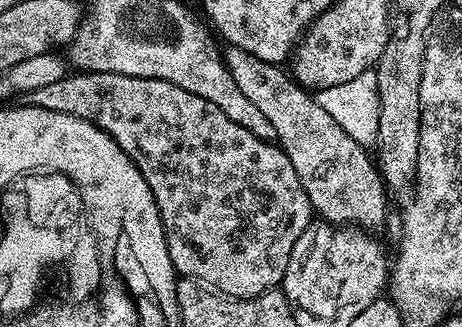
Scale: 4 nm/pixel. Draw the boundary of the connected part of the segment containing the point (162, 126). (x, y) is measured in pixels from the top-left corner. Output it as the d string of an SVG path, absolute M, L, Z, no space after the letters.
M76 71L61 78L61 82L52 82L50 86L41 86L41 90L30 93L29 100L34 107L44 108L57 114L73 114L77 118L96 124L102 132L109 134L125 154L141 170L145 182L149 182L149 190L153 190L153 198L157 210L161 214L163 223L163 238L165 242L165 253L171 259L171 264L183 278L190 278L199 281L200 284L237 300L248 300L250 296L259 296L262 292L268 292L271 288L279 288L283 282L283 275L289 258L293 251L293 246L301 238L302 232L312 224L313 213L309 194L301 186L301 178L297 178L297 170L293 170L293 162L283 153L283 149L278 143L262 140L257 134L245 130L245 126L237 126L225 110L217 110L213 102L201 98L197 94L189 94L189 90L181 90L173 82L164 80L150 80L149 78L137 78L136 76L126 76L125 74L113 74L112 72L83 72Z

